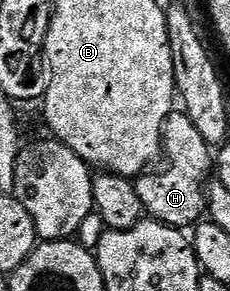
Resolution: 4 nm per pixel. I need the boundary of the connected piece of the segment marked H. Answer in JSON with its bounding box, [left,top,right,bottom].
[135,111,214,227]

